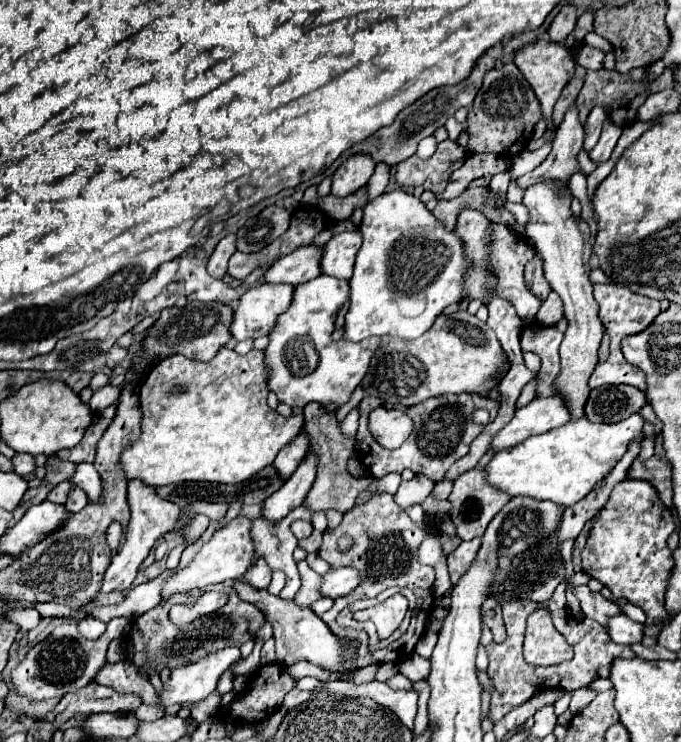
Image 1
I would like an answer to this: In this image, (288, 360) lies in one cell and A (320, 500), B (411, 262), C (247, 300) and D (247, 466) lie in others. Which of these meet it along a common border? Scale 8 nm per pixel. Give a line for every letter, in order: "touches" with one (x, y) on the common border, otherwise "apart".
A: touches (313, 402)
B: touches (362, 341)
C: touches (283, 312)
D: touches (266, 371)

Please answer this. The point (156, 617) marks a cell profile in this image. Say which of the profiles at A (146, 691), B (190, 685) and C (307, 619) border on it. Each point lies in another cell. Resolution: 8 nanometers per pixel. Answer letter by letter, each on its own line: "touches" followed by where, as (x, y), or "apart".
A: touches (137, 667)
B: touches (205, 656)
C: touches (249, 602)

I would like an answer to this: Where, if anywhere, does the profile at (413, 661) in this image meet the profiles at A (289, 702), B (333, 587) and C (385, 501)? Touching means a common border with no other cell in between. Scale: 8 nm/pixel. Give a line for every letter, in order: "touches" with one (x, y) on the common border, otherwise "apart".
A: apart
B: apart
C: touches (405, 658)

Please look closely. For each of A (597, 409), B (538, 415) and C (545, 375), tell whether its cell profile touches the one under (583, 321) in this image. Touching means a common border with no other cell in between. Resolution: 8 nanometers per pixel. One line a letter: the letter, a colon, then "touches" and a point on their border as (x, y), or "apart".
A: touches (585, 402)
B: touches (565, 405)
C: touches (559, 364)

